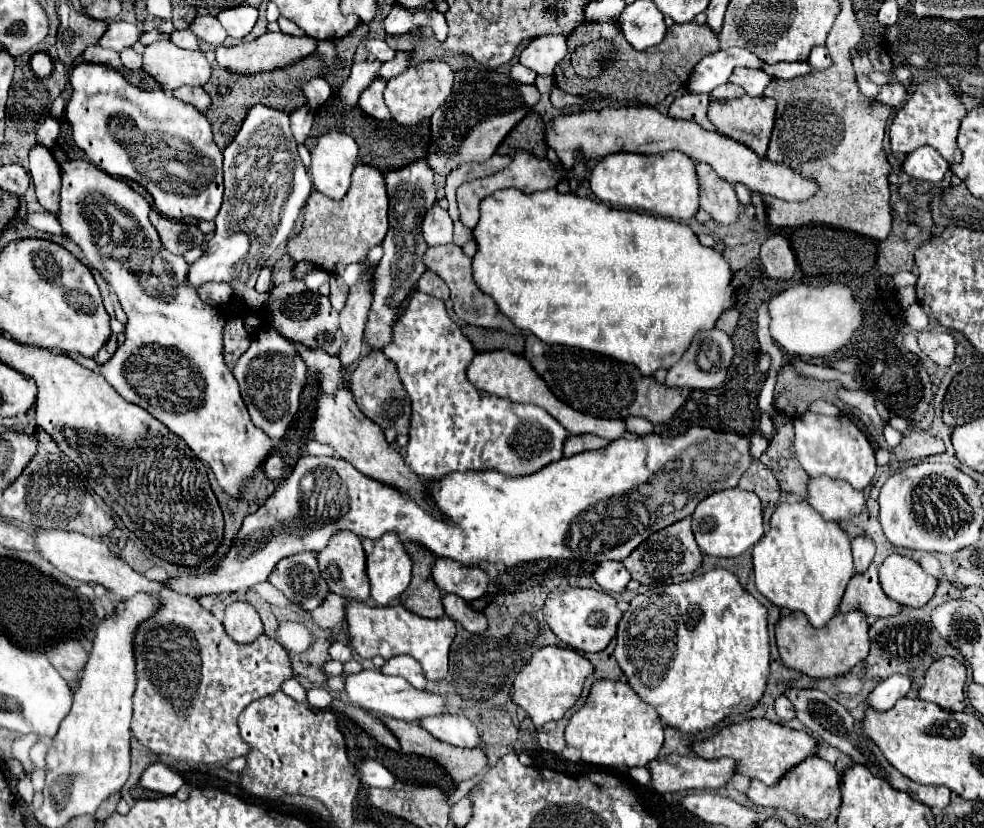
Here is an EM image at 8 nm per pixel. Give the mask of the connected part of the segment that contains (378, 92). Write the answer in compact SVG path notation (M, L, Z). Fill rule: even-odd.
M373 80L369 84L369 88L363 90L363 94L359 96L359 108L375 118L375 120L389 120L389 110L383 102L383 88L385 88L385 82L383 80Z

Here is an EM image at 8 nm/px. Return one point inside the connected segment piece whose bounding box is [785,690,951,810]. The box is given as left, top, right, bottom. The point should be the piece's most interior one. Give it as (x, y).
(824, 716)

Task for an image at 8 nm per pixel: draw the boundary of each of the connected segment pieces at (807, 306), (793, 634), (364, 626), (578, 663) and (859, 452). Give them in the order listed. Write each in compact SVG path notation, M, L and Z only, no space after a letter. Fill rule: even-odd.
M807 284L791 286L771 298L769 316L773 340L793 356L827 356L837 352L849 344L863 322L861 304L855 302L851 288L843 284L827 284L819 288Z
M791 612L787 616L781 616L779 622L775 624L775 638L781 664L811 678L843 676L855 664L865 660L865 656L869 654L867 630L869 630L867 618L861 612L835 614L833 620L829 620L829 624L825 624L823 628L813 628L805 614Z
M347 600L345 618L349 630L349 644L361 658L371 660L373 656L383 656L385 660L389 660L399 654L409 654L421 662L427 680L443 680L447 676L449 648L457 634L455 622L449 616L431 620L409 612L401 604L369 606L365 602Z
M545 646L539 648L529 662L525 662L525 668L521 668L521 672L517 672L513 680L511 700L527 712L527 716L539 730L545 722L563 718L563 714L577 702L583 682L589 674L593 674L593 666L581 652L571 648Z
M805 412L795 418L795 456L803 470L811 476L829 476L847 480L857 490L867 490L871 486L873 474L877 470L875 452L865 438L865 434L847 416L821 416Z

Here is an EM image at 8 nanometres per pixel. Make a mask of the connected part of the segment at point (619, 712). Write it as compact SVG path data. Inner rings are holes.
M603 678L591 686L585 704L569 718L565 740L581 752L585 762L625 772L633 766L647 766L647 762L659 756L663 746L663 722L657 710L649 708L625 680Z

